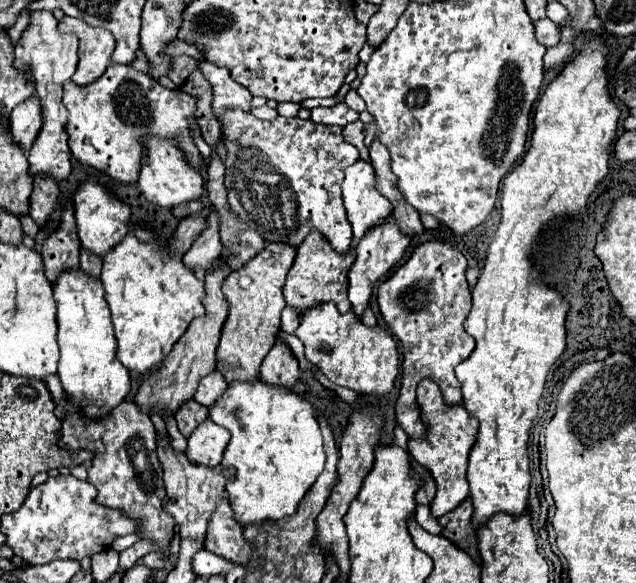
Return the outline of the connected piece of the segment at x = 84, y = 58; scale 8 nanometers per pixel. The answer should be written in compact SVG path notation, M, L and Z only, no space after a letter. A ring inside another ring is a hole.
M65 16L59 22L59 32L73 32L79 38L79 64L77 64L77 72L73 74L73 82L85 86L85 84L91 84L93 80L101 78L105 74L105 68L111 64L111 54L115 48L113 36L105 28L93 28L93 26L85 24L83 20L69 18L69 16Z

